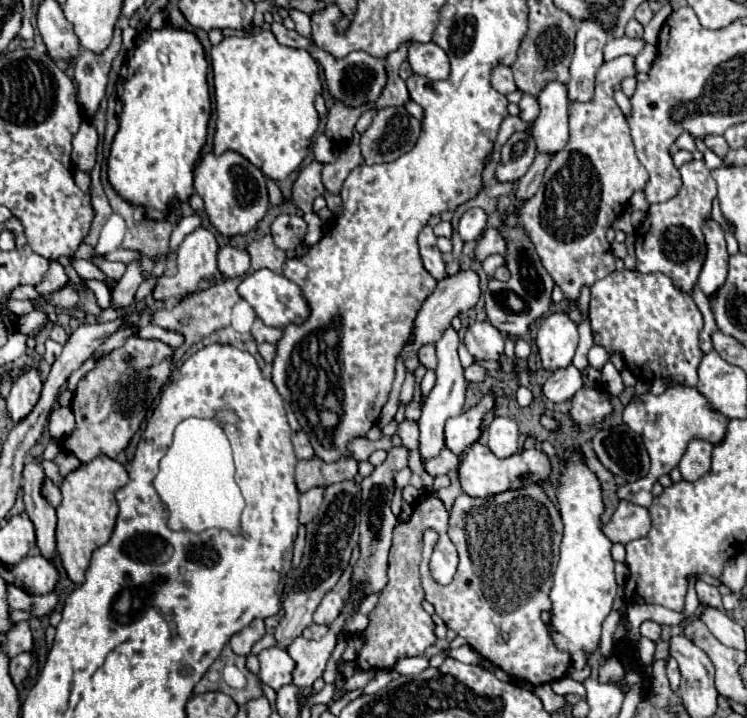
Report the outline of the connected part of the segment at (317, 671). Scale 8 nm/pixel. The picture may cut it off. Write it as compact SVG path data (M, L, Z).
M346 600L344 610L334 620L328 634L322 640L306 640L306 638L300 636L288 646L286 652L296 662L296 668L292 672L292 684L294 686L298 686L298 688L312 686L314 680L322 676L322 672L326 668L326 662L332 656L332 650L336 648L336 640L342 634L342 626L346 622L346 616L352 610L354 610L354 604L350 600Z

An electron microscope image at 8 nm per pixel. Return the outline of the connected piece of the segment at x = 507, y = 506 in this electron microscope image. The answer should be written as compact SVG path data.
M530 484L526 488L508 490L490 498L470 498L466 494L458 496L454 508L450 510L448 536L456 546L460 558L454 580L448 586L442 586L430 574L428 562L436 546L434 530L424 532L424 558L420 564L424 596L434 606L436 614L444 620L444 624L452 628L458 636L466 638L466 642L480 656L484 656L486 660L490 660L494 666L502 668L516 680L540 686L566 678L572 660L568 652L558 652L556 644L552 644L548 626L540 618L542 612L550 612L552 608L548 594L552 588L552 570L556 568L558 562L558 546L562 540L560 512L550 502L542 486Z

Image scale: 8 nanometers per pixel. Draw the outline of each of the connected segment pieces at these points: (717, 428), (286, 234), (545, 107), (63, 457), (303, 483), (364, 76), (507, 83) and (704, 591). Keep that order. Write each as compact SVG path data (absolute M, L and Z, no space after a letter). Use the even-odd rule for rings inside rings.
M672 384L658 396L654 396L650 392L642 394L642 396L634 396L630 400L630 404L624 408L624 422L636 434L642 436L644 446L650 454L652 466L650 466L650 472L648 472L646 478L618 488L618 496L622 500L630 500L630 502L640 504L644 508L648 508L652 504L654 482L658 482L660 476L670 474L670 470L678 466L678 462L680 462L680 458L682 458L690 440L702 438L702 440L710 442L712 446L716 446L724 440L726 426L728 426L728 420L722 414L710 410L708 400L696 388L684 386L684 384Z
M280 214L272 222L272 238L274 244L282 250L292 250L296 248L304 236L306 236L306 222L300 216L290 216L290 214Z
M550 82L538 96L540 116L526 130L536 140L538 154L554 156L568 142L568 94L560 82Z
M60 452L60 454L54 458L54 462L56 462L62 478L68 476L72 470L76 470L76 468L80 466L80 460L78 460L74 454L70 454L70 452Z
M320 458L300 460L296 466L296 488L298 492L308 492L308 488L336 484L346 478L354 478L358 472L358 462L354 458L340 458L338 462L326 464Z
M274 22L272 24L272 34L276 36L276 40L284 46L290 46L290 48L304 48L306 52L310 52L310 56L322 66L322 72L324 72L324 82L326 82L326 88L330 92L330 96L334 98L334 102L342 102L344 106L348 108L358 108L362 104L368 104L368 102L376 102L384 90L384 84L388 80L388 74L386 74L386 64L384 64L384 58L374 58L370 56L368 52L350 52L348 56L344 58L334 58L332 54L316 48L308 38L302 38L296 34L296 30L286 30L282 24Z
M498 64L492 70L490 78L492 78L492 88L498 90L500 94L508 94L508 92L516 90L516 84L514 84L514 78L512 78L512 70L506 64Z
M698 580L698 582L696 582L696 592L698 592L698 598L700 598L704 604L710 604L710 606L714 606L714 608L722 608L722 596L720 596L720 592L718 592L716 586Z

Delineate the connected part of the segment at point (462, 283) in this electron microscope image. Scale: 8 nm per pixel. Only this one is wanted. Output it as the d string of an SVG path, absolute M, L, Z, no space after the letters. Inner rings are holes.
M460 270L458 274L454 276L446 276L444 280L438 282L436 290L432 296L428 296L428 300L424 302L422 310L418 312L416 320L414 320L414 342L412 344L406 344L404 350L402 350L402 360L406 362L406 370L416 370L416 366L420 364L418 358L416 358L416 352L420 346L424 344L434 344L436 340L440 340L440 336L448 330L450 322L454 316L470 310L472 306L476 306L480 298L480 278L474 270Z

